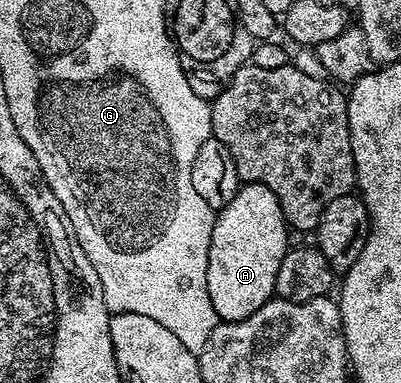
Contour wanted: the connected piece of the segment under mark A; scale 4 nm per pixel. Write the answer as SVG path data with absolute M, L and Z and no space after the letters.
M261 182L244 183L231 204L216 211L207 260L207 296L211 296L211 308L220 321L247 320L274 297L275 276L279 276L279 264L291 246L288 233L275 192Z

